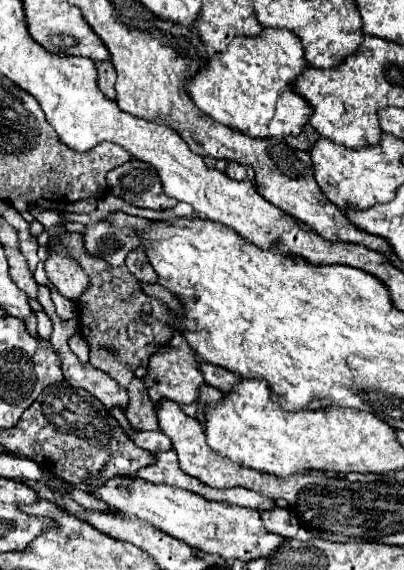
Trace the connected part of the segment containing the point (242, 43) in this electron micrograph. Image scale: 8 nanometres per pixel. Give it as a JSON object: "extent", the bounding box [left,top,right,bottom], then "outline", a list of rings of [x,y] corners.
{"extent":[188,28,312,138],"outline":[[[266,28],[260,36],[238,36],[226,52],[210,58],[206,68],[188,82],[194,104],[218,124],[240,130],[252,138],[298,136],[310,122],[312,108],[304,96],[296,94],[292,82],[308,68],[302,42],[290,30]]]}

